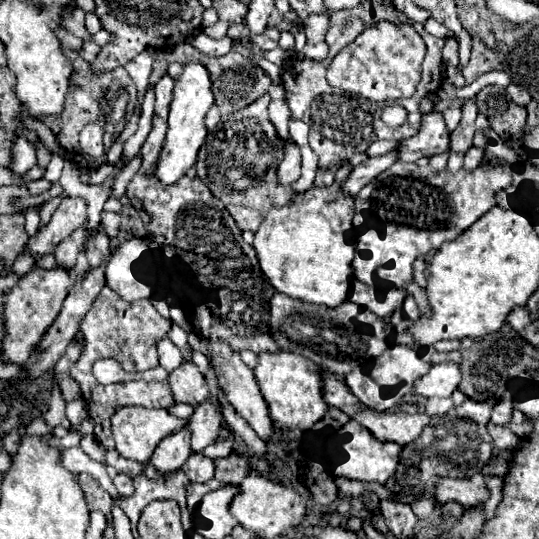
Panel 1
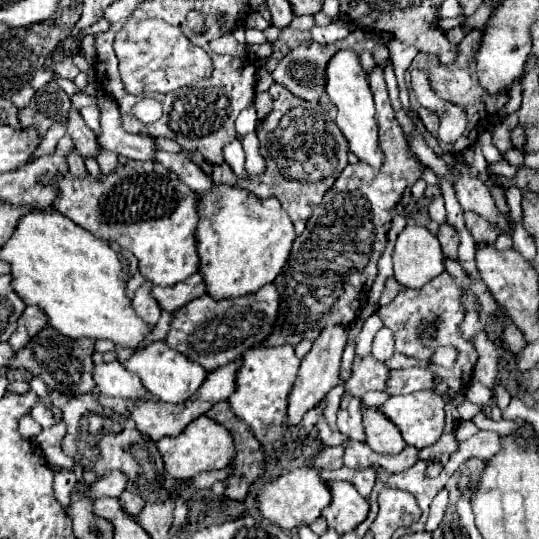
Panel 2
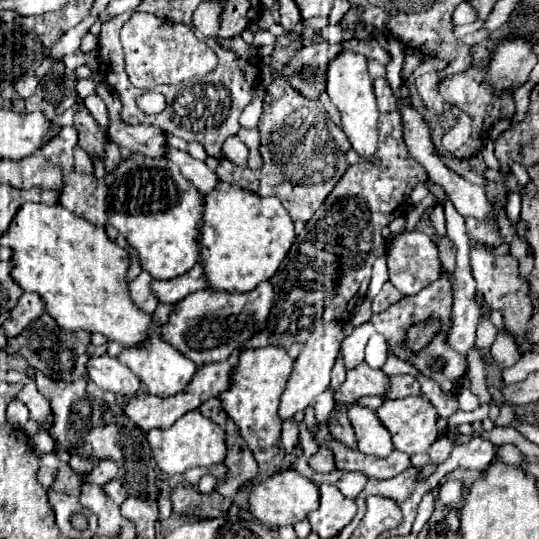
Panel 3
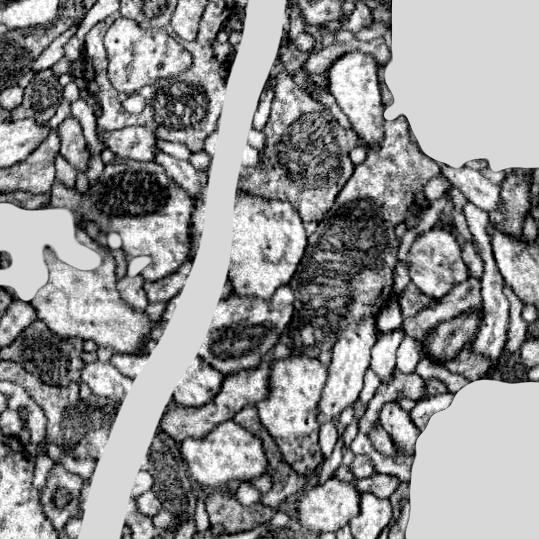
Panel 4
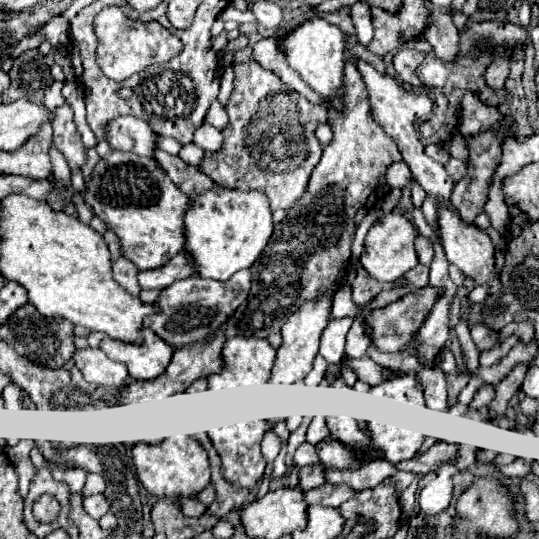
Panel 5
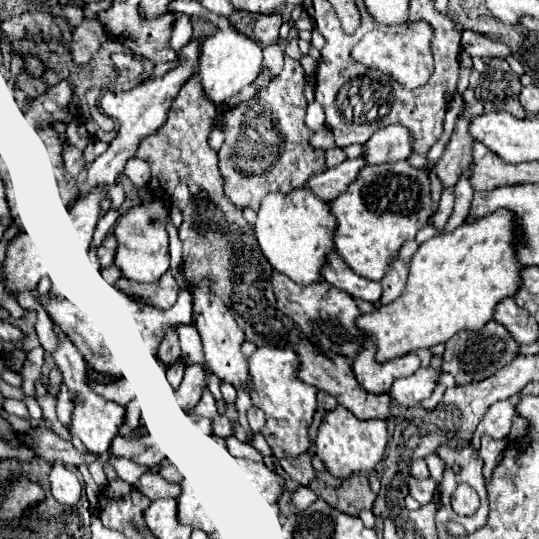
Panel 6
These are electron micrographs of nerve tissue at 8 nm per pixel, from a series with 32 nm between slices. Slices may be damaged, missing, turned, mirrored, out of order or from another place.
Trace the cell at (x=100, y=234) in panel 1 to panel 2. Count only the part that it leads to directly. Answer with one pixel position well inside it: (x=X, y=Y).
(x=448, y=238)

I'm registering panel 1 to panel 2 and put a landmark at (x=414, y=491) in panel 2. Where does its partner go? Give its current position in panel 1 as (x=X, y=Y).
(x=143, y=505)

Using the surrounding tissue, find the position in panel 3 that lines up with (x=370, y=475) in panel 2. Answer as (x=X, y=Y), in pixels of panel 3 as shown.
(x=357, y=479)

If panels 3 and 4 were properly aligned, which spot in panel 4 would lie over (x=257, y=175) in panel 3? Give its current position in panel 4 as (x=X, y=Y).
(x=266, y=180)

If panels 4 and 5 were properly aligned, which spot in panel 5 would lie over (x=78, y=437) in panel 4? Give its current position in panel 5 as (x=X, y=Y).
(x=65, y=450)

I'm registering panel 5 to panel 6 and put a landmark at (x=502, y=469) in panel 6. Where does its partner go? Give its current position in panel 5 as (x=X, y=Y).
(x=8, y=475)

